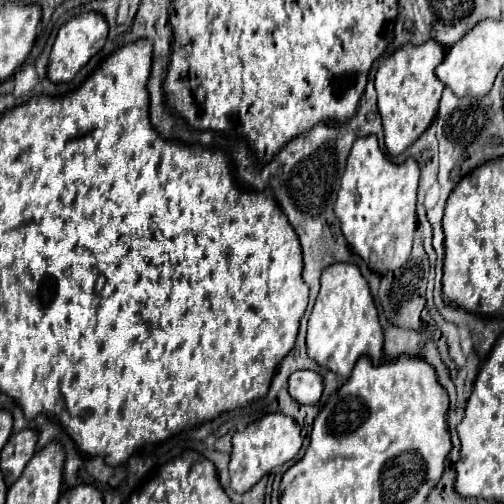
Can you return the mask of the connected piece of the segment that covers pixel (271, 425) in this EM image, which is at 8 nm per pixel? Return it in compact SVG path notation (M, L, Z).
M266 414L264 418L248 424L244 430L232 436L232 460L230 460L230 484L236 492L248 492L262 476L276 466L292 460L302 446L300 426L294 418L284 414Z

